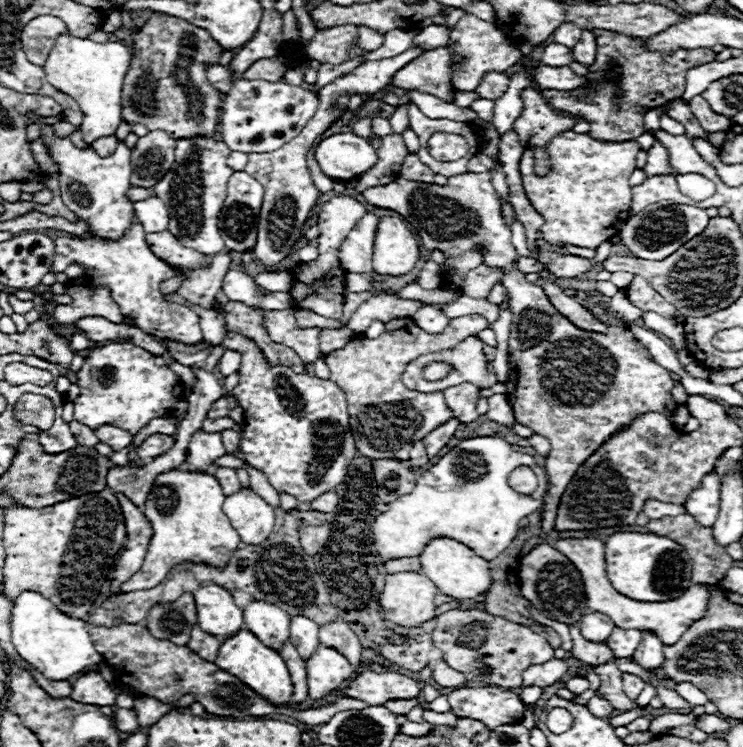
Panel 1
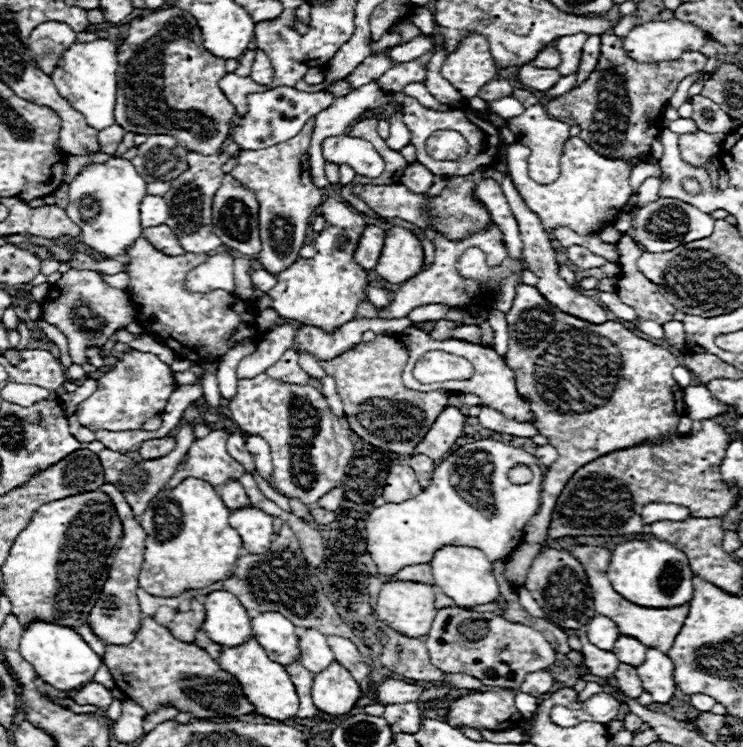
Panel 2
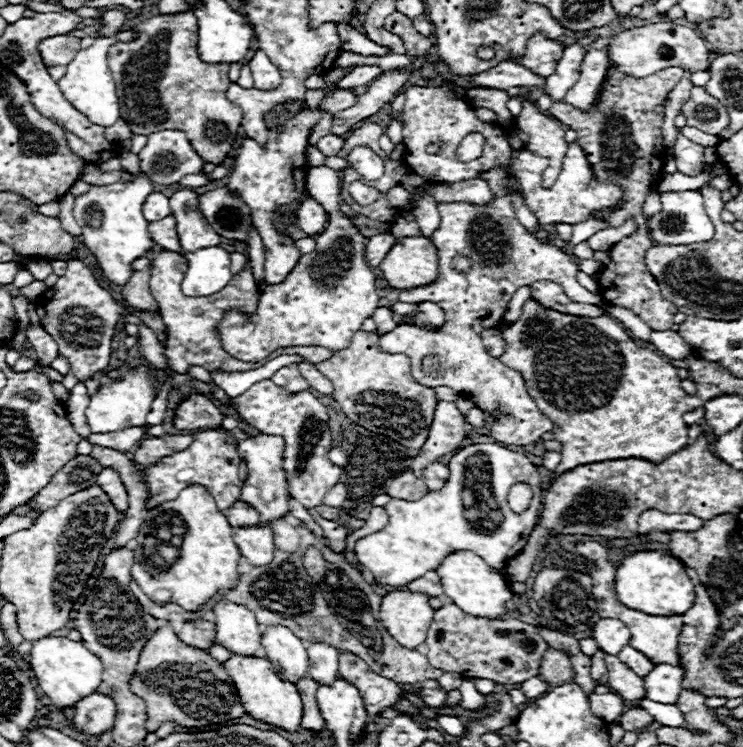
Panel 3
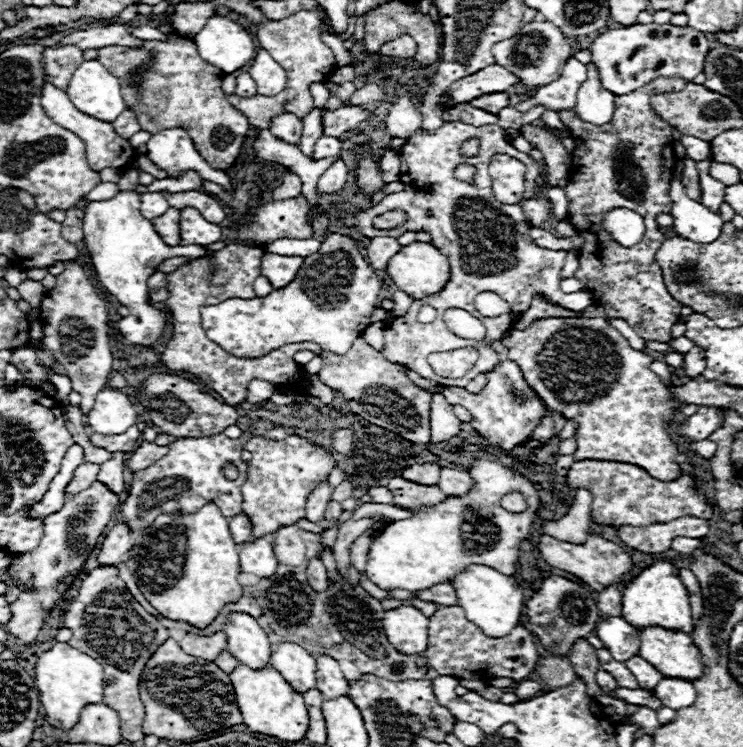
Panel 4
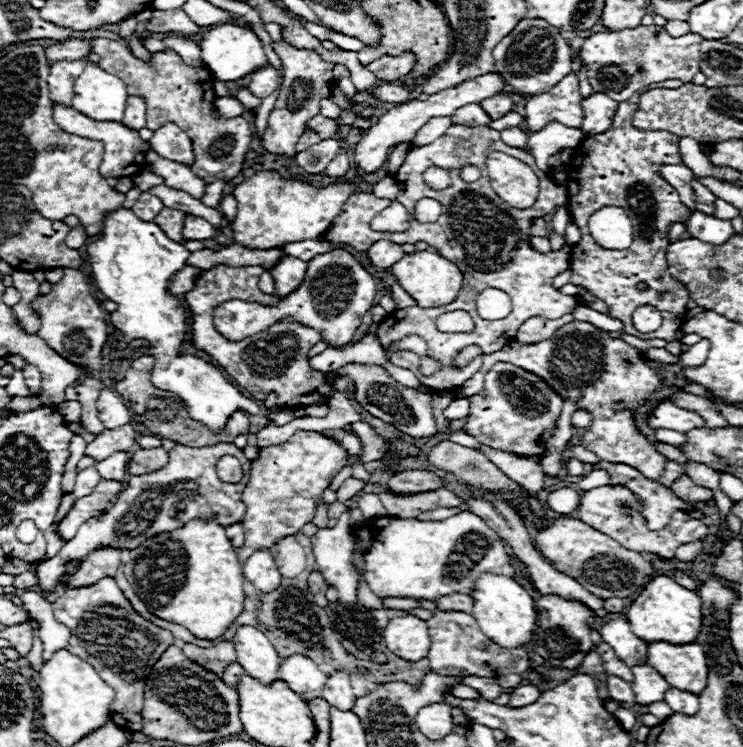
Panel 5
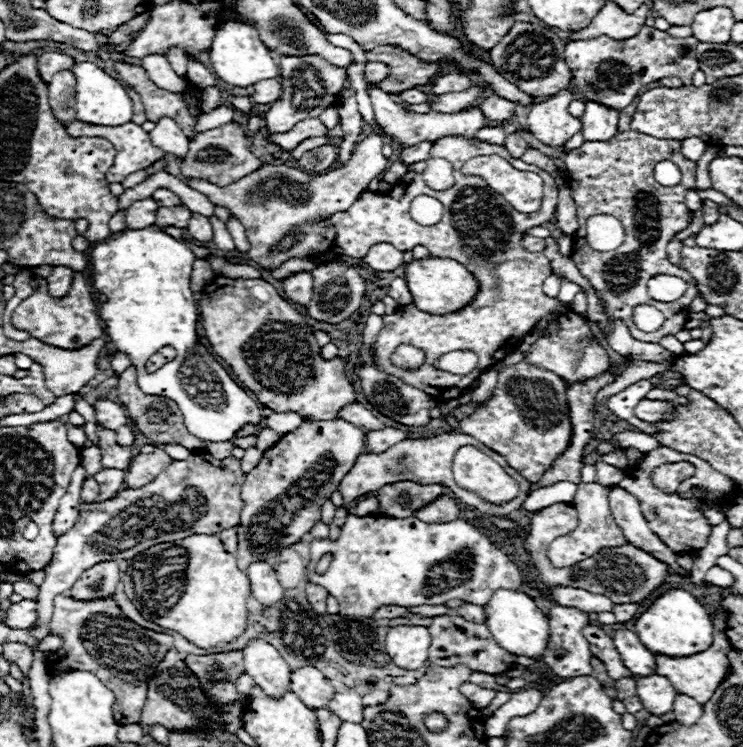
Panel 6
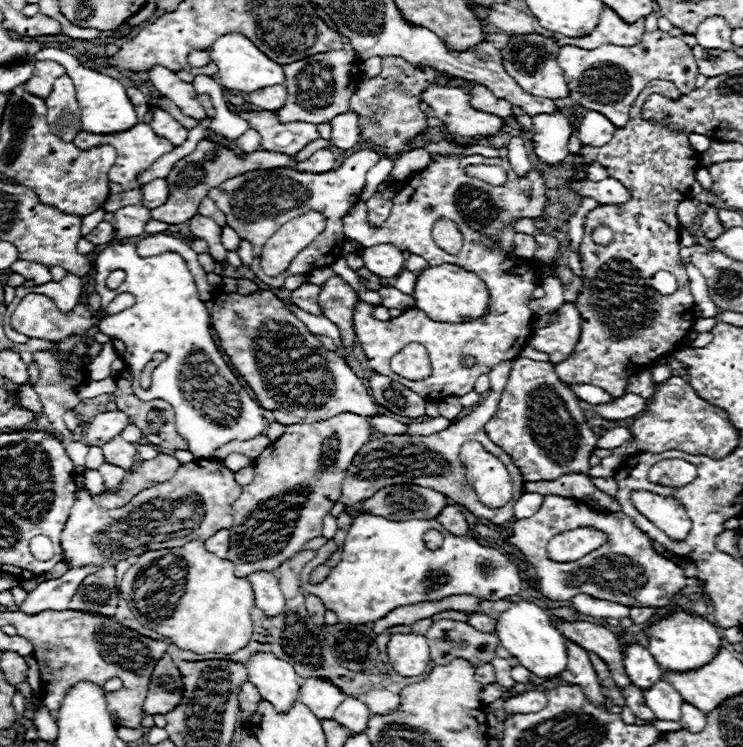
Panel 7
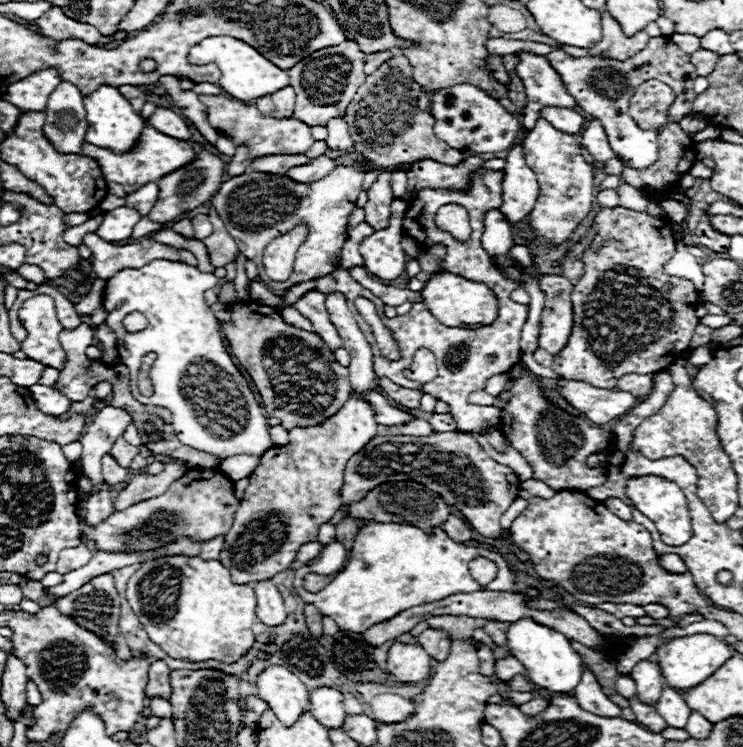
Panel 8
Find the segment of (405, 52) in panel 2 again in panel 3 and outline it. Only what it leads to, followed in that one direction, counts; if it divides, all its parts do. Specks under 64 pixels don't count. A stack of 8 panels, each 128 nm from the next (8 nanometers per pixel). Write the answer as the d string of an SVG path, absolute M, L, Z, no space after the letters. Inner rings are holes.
M338 24L338 32L340 32L340 42L342 42L344 50L350 50L350 52L360 54L360 56L384 56L384 54L392 54L390 48L374 44L372 40L364 38L354 28L350 28L348 24Z

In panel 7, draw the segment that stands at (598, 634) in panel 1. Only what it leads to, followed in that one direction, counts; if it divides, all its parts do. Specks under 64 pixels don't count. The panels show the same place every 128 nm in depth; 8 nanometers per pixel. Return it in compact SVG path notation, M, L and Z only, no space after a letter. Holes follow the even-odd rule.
M638 642L626 644L626 652L622 656L622 662L624 662L624 668L630 676L630 682L636 684L640 690L650 688L662 676L660 664L654 660L654 656L648 652L648 648L644 648Z

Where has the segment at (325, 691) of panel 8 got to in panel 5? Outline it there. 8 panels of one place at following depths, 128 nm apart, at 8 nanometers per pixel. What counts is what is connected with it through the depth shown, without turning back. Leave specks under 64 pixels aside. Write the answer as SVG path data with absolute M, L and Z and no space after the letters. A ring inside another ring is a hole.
M292 654L280 662L280 678L288 680L288 686L306 702L322 696L322 688L326 684L326 674L314 660L302 654Z

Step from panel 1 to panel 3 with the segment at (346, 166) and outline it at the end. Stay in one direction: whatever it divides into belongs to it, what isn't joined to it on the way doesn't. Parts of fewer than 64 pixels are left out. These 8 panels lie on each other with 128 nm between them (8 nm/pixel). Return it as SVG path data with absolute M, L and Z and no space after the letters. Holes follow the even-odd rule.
M326 134L324 138L318 140L316 148L324 154L324 156L336 156L342 148L344 148L344 138L336 136L336 134ZM356 146L348 154L348 162L366 180L378 180L384 174L384 160L366 146Z

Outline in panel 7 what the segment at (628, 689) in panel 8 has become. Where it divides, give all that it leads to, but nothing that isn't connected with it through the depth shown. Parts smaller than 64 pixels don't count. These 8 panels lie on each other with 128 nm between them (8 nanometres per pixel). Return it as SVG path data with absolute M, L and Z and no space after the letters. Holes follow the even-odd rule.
M554 622L554 624L568 640L584 646L588 652L596 652L608 664L608 670L612 672L612 680L616 682L618 688L630 684L622 664L620 640L614 632L592 622Z

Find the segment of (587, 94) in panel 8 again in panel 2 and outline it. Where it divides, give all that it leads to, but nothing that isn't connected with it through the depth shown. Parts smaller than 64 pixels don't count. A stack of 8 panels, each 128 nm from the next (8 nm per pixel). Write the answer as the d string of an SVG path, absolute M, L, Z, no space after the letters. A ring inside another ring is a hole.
M678 18L666 20L666 22L646 22L640 26L634 26L624 36L624 48L632 60L640 62L658 62L658 60L678 60L684 52L698 52L712 36L704 32L702 28L694 26L692 22L682 22Z

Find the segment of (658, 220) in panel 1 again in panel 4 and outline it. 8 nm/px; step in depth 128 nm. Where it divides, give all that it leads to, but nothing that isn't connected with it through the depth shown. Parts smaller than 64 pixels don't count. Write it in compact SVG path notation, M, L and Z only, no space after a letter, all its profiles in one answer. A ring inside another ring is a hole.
M678 176L672 178L670 186L670 200L672 200L672 232L678 234L680 238L694 240L698 244L710 244L720 236L722 230L722 218L702 206L696 200L690 200L688 194L684 192L682 180Z

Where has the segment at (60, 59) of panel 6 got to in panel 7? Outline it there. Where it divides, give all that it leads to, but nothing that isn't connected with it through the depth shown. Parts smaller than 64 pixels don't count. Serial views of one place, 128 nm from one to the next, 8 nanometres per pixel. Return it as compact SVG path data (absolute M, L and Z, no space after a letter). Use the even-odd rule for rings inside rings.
M42 60L36 62L36 68L32 72L32 78L26 82L28 92L36 92L38 96L48 98L48 92L52 92L52 84L58 76L62 76L66 70L62 64L54 60Z

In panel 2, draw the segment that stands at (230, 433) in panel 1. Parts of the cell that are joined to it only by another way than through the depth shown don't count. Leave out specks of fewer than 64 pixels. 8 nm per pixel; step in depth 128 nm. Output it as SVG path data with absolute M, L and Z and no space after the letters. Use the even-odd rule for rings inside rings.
M234 432L228 436L228 454L238 460L246 472L252 472L254 470L254 460L250 456L250 452L246 450L246 442L244 442L244 434L242 432Z

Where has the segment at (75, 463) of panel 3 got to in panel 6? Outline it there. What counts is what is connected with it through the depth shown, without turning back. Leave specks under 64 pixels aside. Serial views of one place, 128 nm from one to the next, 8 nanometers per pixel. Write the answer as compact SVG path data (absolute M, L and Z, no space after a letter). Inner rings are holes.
M94 478L84 480L84 484L82 484L82 500L84 502L92 502L94 498L97 498L99 492L99 484Z

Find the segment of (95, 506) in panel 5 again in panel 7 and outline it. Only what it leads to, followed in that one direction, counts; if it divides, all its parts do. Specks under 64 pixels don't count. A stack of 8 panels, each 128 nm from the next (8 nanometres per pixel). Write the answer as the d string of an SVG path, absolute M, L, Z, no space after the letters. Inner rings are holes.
M104 462L104 464L100 466L100 474L102 474L102 478L104 478L104 486L106 486L108 490L116 490L116 488L122 484L122 480L124 480L126 470Z

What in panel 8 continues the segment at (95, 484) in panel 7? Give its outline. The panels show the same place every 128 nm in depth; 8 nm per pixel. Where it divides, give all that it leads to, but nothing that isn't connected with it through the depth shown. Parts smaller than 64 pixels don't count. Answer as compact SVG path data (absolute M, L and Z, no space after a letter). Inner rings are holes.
M104 484L104 488L98 494L92 494L88 504L86 504L86 512L88 512L88 520L92 520L92 524L98 524L100 520L106 520L112 512L112 488L108 484Z

